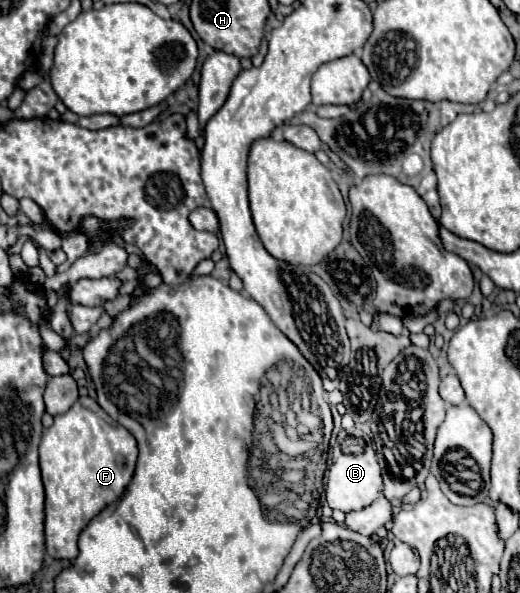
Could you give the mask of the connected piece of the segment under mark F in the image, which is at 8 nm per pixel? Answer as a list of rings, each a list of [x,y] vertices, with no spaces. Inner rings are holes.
[[[79,397],[75,405],[61,415],[55,415],[53,425],[43,433],[39,445],[39,465],[45,485],[45,549],[55,559],[75,559],[77,539],[85,525],[107,505],[117,501],[129,485],[137,461],[137,441],[119,423],[115,423],[97,401],[91,397]]]

